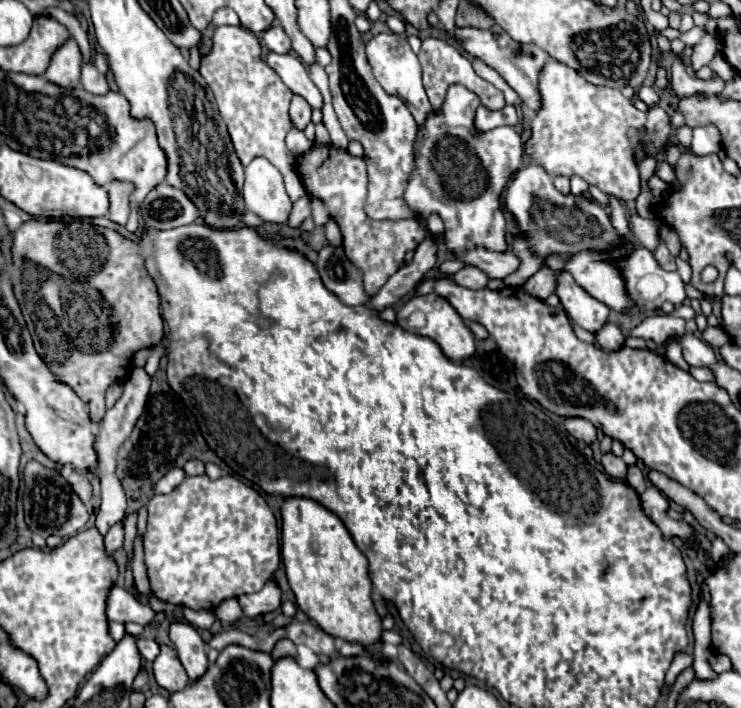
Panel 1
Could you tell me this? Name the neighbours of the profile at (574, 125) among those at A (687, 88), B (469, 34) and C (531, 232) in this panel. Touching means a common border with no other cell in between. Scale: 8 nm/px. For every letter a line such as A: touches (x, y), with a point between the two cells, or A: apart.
A: apart
B: touches (538, 85)
C: touches (543, 167)

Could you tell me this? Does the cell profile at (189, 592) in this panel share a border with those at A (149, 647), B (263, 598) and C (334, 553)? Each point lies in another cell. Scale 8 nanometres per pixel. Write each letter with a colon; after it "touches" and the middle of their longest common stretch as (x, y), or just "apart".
A: apart
B: touches (256, 591)
C: touches (280, 547)

